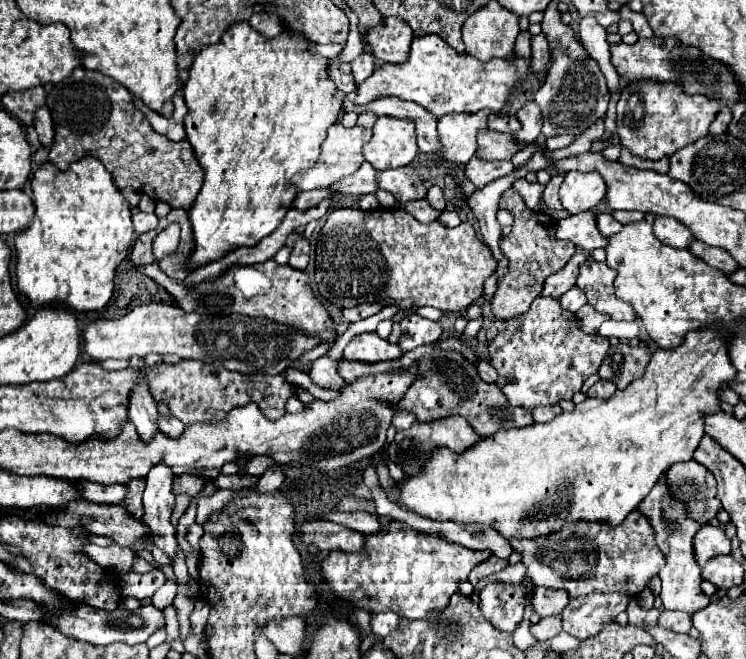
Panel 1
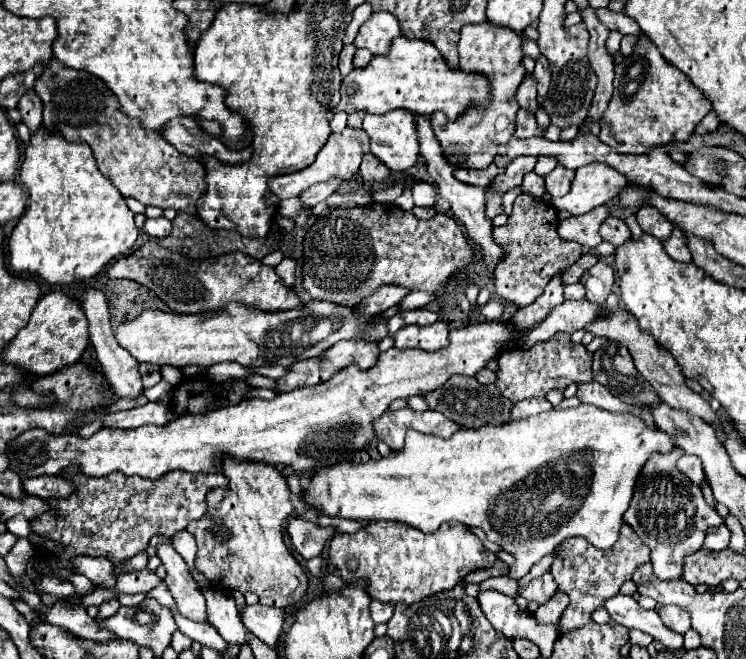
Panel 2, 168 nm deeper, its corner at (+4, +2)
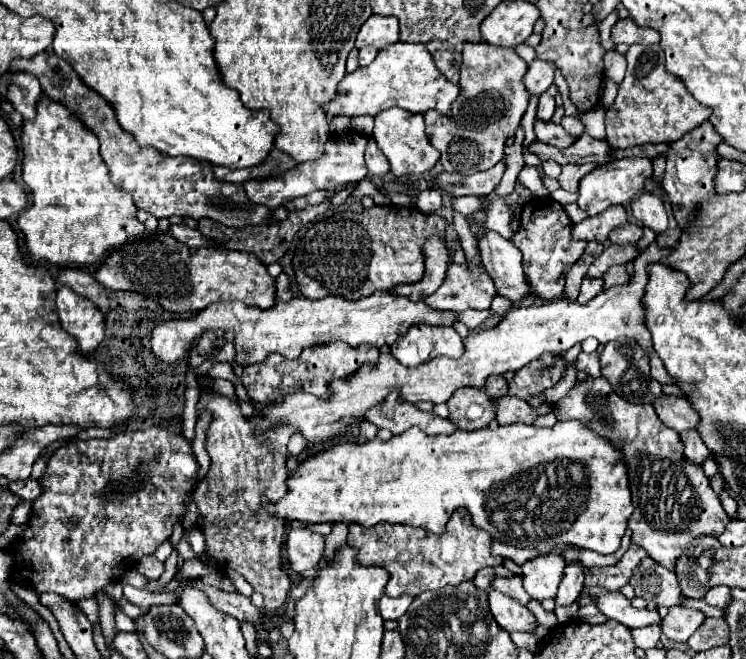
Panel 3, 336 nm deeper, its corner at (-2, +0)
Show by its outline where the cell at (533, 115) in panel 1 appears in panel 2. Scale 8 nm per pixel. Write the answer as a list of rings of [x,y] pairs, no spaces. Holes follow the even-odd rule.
[[[528,74],[522,80],[522,84],[518,86],[516,100],[518,100],[520,108],[526,108],[530,112],[536,112],[538,110],[538,102],[536,102],[536,80],[534,80],[532,74]]]

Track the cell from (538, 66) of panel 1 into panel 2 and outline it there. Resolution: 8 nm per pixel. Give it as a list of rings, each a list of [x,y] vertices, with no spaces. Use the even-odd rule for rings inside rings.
[[[544,56],[538,58],[534,76],[536,76],[536,80],[538,80],[538,104],[542,104],[542,100],[546,98],[548,86],[550,86],[550,76],[552,76],[552,74],[548,72],[548,60],[546,60]]]

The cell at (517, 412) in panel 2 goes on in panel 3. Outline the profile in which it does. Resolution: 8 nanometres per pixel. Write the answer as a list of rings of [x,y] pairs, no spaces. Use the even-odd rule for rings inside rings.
[[[504,396],[504,398],[496,398],[496,422],[500,426],[506,424],[514,424],[514,422],[522,422],[522,424],[534,424],[534,420],[538,416],[544,416],[552,410],[550,404],[540,404],[538,408],[530,406],[526,400],[520,400],[516,396]]]

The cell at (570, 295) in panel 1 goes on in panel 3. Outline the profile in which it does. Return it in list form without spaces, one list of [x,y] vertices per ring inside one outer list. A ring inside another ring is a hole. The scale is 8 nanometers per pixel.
[[[584,278],[582,286],[580,286],[580,294],[576,298],[578,304],[586,304],[588,300],[592,300],[596,294],[600,294],[602,288],[602,278]]]

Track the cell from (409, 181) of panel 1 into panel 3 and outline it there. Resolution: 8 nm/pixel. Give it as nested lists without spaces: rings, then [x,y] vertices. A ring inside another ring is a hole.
[[[372,136],[366,146],[366,168],[370,176],[386,176],[390,172],[390,164],[384,158],[384,154],[378,150],[376,142],[372,142]]]

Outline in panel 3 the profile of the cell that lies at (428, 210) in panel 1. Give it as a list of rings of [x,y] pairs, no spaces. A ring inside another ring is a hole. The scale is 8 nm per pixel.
[[[472,196],[456,198],[456,200],[452,200],[452,206],[458,208],[458,212],[462,212],[464,216],[468,216],[468,214],[472,214],[476,208],[480,208],[480,198],[472,198]]]

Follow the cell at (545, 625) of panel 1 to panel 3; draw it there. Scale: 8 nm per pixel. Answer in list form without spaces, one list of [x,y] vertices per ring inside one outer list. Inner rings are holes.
[[[566,566],[564,568],[564,578],[562,578],[560,588],[558,588],[556,604],[558,606],[570,606],[572,602],[576,602],[576,598],[582,592],[582,586],[584,586],[582,566]]]

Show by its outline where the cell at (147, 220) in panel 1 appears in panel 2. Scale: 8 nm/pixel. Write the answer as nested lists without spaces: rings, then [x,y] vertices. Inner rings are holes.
[[[164,216],[162,218],[148,218],[144,224],[144,232],[154,238],[166,238],[166,236],[170,236],[170,230],[172,230],[172,222],[166,220]]]

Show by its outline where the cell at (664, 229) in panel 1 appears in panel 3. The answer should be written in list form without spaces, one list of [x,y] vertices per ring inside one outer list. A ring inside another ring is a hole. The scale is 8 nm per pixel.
[[[640,194],[632,200],[630,204],[632,216],[646,228],[654,230],[656,234],[664,234],[668,228],[668,218],[666,218],[666,208],[664,202],[660,200],[658,194]]]

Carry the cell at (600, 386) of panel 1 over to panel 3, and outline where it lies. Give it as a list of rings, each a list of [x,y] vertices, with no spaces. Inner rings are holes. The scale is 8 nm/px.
[[[600,376],[578,382],[568,392],[568,396],[552,406],[552,412],[558,420],[576,418],[590,430],[604,434],[618,444],[626,444],[624,454],[628,462],[634,502],[634,514],[628,520],[628,528],[632,530],[632,540],[644,546],[648,556],[654,558],[660,566],[674,570],[676,560],[684,554],[694,538],[718,538],[724,532],[730,518],[724,512],[718,494],[714,494],[710,480],[702,472],[702,466],[684,462],[684,444],[680,434],[662,426],[654,406],[626,402],[612,390],[610,382]]]

